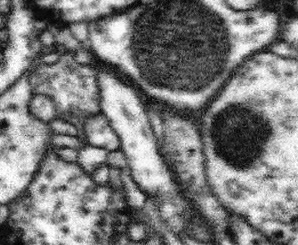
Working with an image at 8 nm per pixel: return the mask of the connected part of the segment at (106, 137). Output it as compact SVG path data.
M100 112L87 114L83 121L83 130L88 144L106 148L108 151L120 148L120 138L109 124L107 117Z

